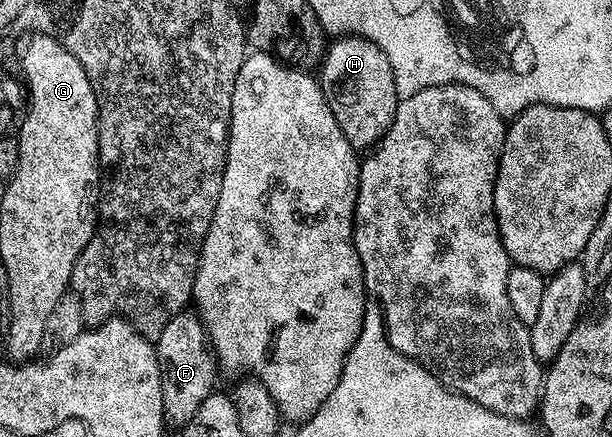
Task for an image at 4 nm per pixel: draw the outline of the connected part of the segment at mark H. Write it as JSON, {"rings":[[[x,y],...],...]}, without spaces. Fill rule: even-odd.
{"rings":[[[361,36],[333,39],[318,65],[318,79],[338,126],[342,126],[342,134],[353,148],[367,150],[384,137],[390,122],[394,122],[398,97],[390,58],[374,42]]]}

